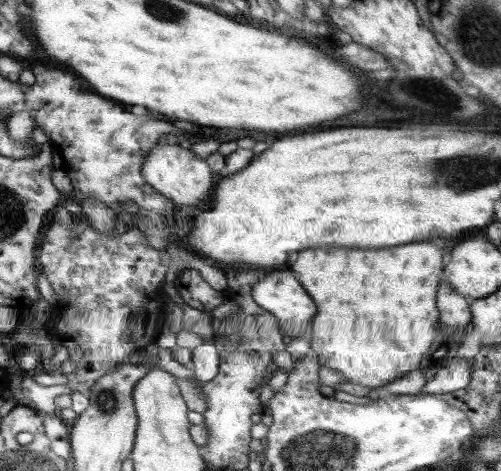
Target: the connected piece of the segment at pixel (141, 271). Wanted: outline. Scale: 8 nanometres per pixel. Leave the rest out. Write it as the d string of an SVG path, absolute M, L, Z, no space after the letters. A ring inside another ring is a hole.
M60 206L51 214L49 221L51 222L51 226L49 226L47 232L43 231L36 259L38 260L37 264L39 265L40 272L47 277L47 280L52 284L60 300L61 314L55 314L55 324L53 324L55 328L51 328L51 336L53 336L51 340L53 340L55 345L61 345L67 349L69 359L75 362L75 372L71 372L69 375L62 375L60 372L52 374L47 376L47 378L37 379L37 384L41 384L41 386L69 385L72 393L79 392L89 394L93 385L99 381L99 378L111 372L113 368L117 368L117 366L121 366L127 362L133 350L155 347L159 330L167 316L165 312L167 295L164 291L164 284L166 282L165 274L167 274L169 263L172 260L166 250L158 251L156 248L150 247L146 236L137 227L131 227L131 224L126 225L122 233L116 228L115 231L111 231L110 233L100 233L88 223L85 214L83 214L83 217L73 216L73 224L69 222L67 228L63 228L63 226L61 226Z

